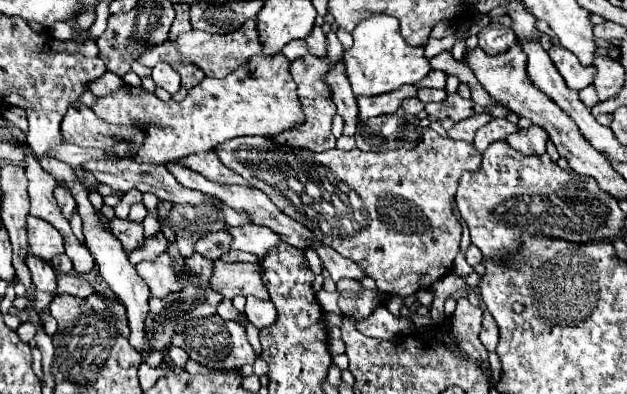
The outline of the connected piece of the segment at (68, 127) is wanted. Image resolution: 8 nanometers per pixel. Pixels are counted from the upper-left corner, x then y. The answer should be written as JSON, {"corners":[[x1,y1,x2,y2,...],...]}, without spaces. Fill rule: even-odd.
{"corners":[[79,101,69,105,60,129,65,142,85,149,105,149,105,153,109,153,117,137,125,137,125,141,133,141,133,145,141,147,141,129,121,129,121,125,109,125]]}

